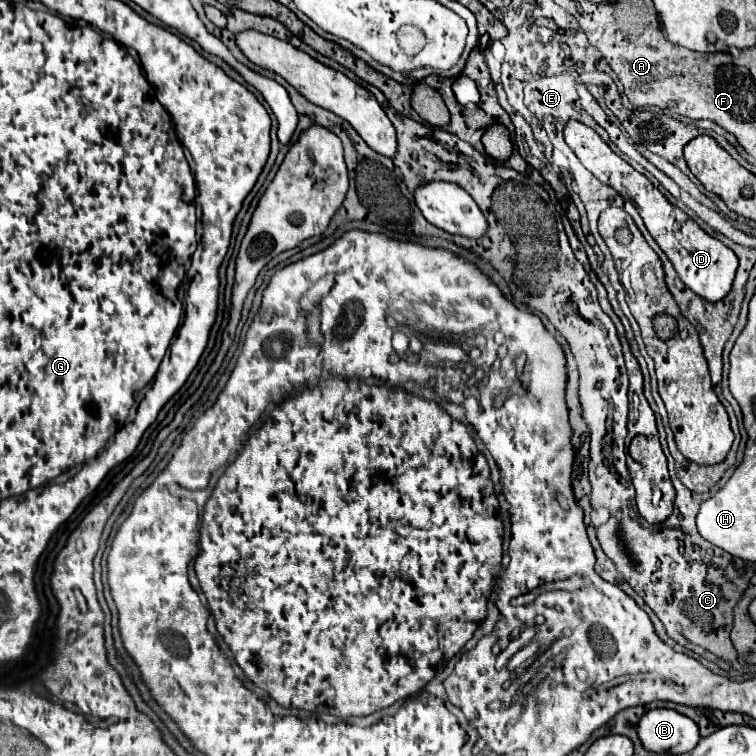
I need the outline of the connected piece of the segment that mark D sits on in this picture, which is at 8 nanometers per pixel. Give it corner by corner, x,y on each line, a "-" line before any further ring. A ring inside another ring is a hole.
570,120
564,128
564,140
572,148
572,152
578,156
578,160
600,182
612,186
624,200
634,202
648,232
658,242
662,252
670,258
680,280
694,294
706,298
708,302
718,302
720,298
724,298
730,292
732,282
734,282
734,274
738,268
738,258
726,244
708,236
688,214
684,214
680,208
670,204
664,198
664,194
658,188
654,188
652,182
644,174
636,172
626,160
622,160
618,154
614,154
610,150
610,146
592,128
580,124
578,120

